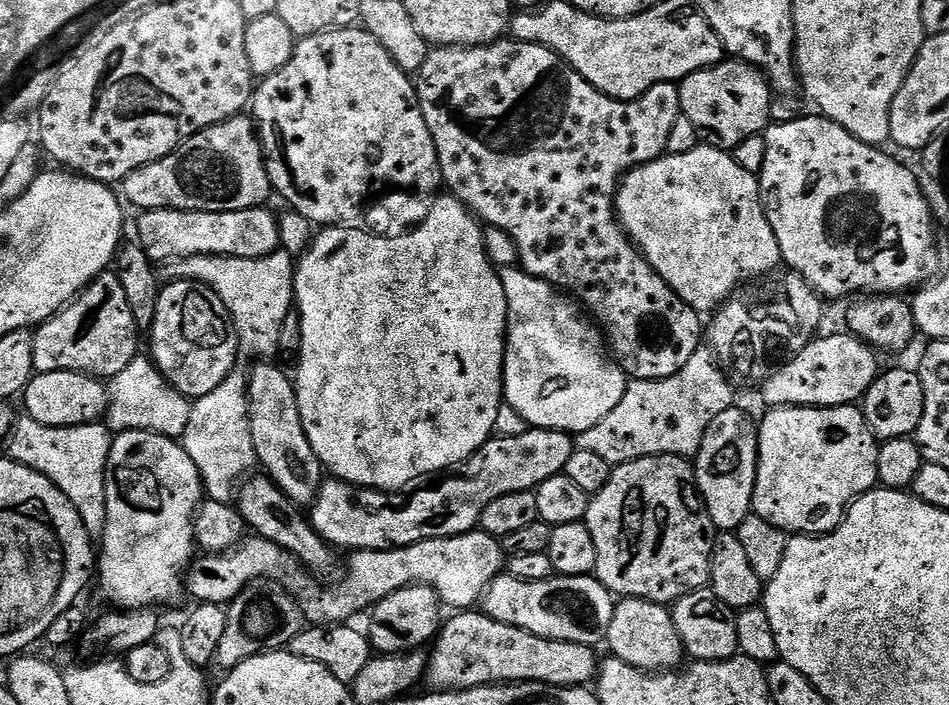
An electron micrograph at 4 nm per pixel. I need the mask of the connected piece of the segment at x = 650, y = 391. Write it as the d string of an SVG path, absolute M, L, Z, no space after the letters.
M702 346L690 354L690 362L670 378L632 380L626 394L622 394L622 402L618 402L598 426L579 433L574 440L575 447L598 454L613 466L647 456L695 458L710 422L714 422L722 410L733 407L732 388L733 381L717 364L712 349Z

